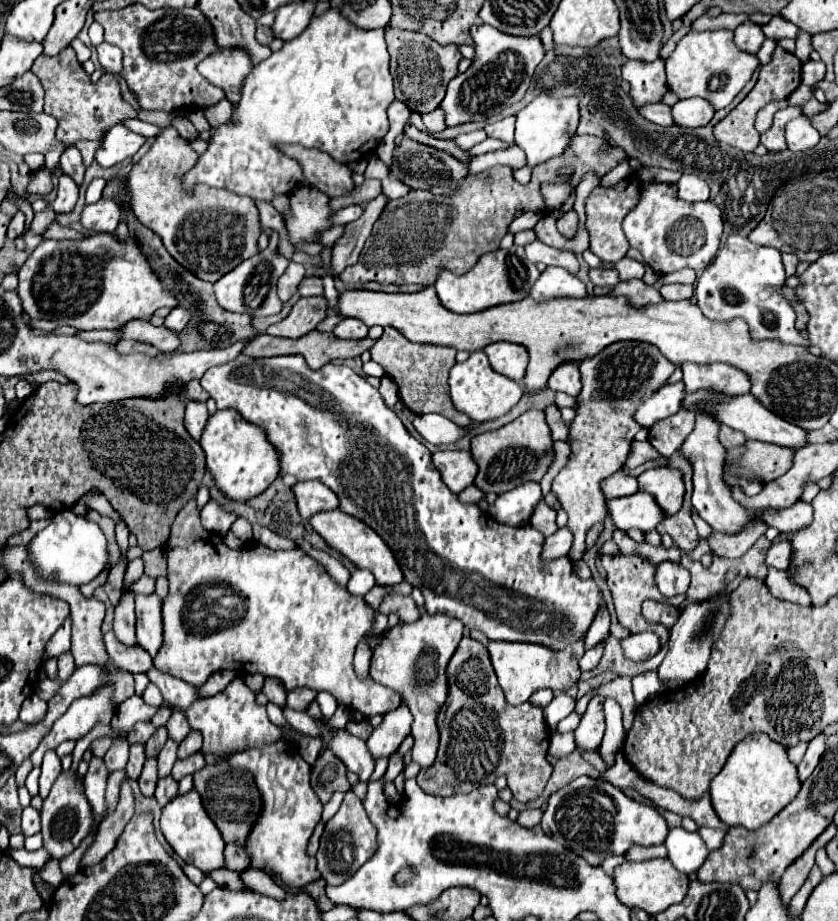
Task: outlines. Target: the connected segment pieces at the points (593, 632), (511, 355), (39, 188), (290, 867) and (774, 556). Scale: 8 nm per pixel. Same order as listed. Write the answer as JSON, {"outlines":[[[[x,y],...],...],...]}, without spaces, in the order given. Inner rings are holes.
{"outlines":[[[[602,604],[598,608],[598,614],[590,626],[590,632],[586,634],[586,648],[592,648],[594,644],[602,642],[608,634],[608,628],[610,628],[610,614],[608,614],[608,608],[606,604]]],[[[494,342],[484,350],[496,372],[512,378],[514,382],[522,382],[526,374],[526,362],[530,358],[526,346],[518,346],[514,342]]],[[[38,170],[36,172],[38,176],[30,182],[30,186],[28,186],[28,190],[30,192],[38,192],[38,194],[48,194],[48,192],[52,192],[52,182],[50,182],[50,170]]],[[[282,740],[258,750],[232,754],[226,758],[226,762],[232,768],[250,772],[262,796],[262,810],[244,844],[246,850],[250,850],[250,862],[254,862],[254,868],[272,872],[292,888],[306,886],[320,878],[316,860],[306,854],[308,838],[312,836],[312,830],[322,816],[322,802],[310,784],[310,764],[302,756],[292,754],[288,744]]],[[[772,544],[766,556],[766,564],[778,570],[786,570],[790,564],[790,544]]]]}

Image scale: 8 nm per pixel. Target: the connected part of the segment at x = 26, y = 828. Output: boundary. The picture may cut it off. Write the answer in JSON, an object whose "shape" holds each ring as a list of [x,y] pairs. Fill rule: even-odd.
{"shape":[[[26,806],[22,810],[22,832],[24,836],[32,836],[40,832],[40,812],[32,806]]]}

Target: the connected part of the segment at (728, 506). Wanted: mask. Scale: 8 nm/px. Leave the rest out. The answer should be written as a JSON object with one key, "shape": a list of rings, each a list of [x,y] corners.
{"shape":[[[696,414],[696,428],[686,438],[686,442],[680,446],[680,454],[690,460],[694,470],[694,494],[692,494],[692,506],[698,510],[698,514],[718,532],[738,532],[750,518],[750,512],[744,510],[730,494],[730,486],[726,486],[722,472],[724,472],[724,456],[726,448],[718,440],[720,434],[720,422],[714,422],[710,414]]]}

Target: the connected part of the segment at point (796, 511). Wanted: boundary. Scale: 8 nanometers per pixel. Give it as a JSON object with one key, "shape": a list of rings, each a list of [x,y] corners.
{"shape":[[[798,500],[794,506],[786,508],[786,510],[766,510],[766,522],[770,526],[780,528],[780,532],[788,532],[788,530],[800,530],[802,526],[806,526],[810,522],[812,516],[812,504]]]}

